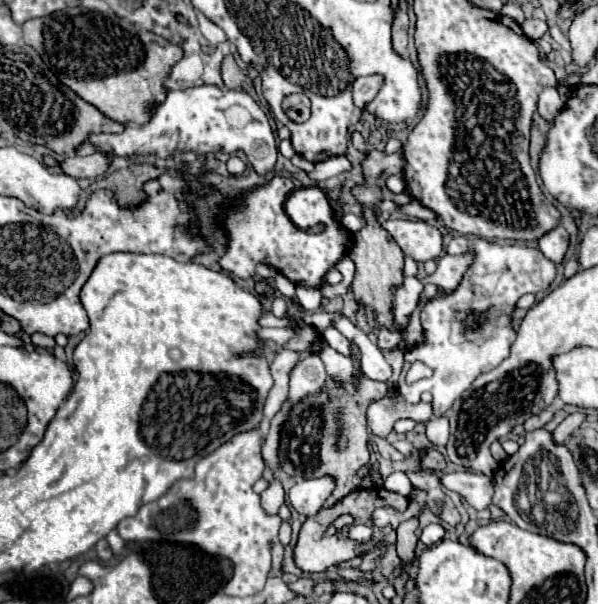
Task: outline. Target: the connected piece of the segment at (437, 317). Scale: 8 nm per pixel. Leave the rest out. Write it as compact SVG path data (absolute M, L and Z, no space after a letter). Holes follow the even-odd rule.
M454 236L446 248L448 254L462 254L468 250L476 254L476 260L468 268L454 294L432 300L422 308L420 318L424 328L424 342L404 354L406 362L398 384L404 400L412 404L420 402L420 394L424 390L430 390L430 386L426 384L438 384L438 390L432 388L432 394L440 396L442 416L480 374L490 372L510 354L510 346L516 340L516 332L512 330L512 308L518 298L522 294L536 294L548 289L556 276L556 266L552 260L546 260L546 256L542 256L538 248L522 246L516 241L502 240L502 244L498 244L486 238ZM417 360L429 363L428 366L432 366L434 374L430 380L408 386L404 382L404 376L412 362Z

